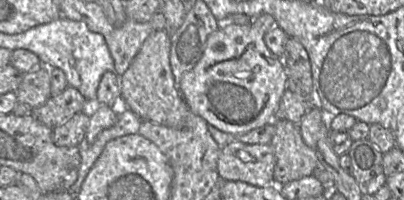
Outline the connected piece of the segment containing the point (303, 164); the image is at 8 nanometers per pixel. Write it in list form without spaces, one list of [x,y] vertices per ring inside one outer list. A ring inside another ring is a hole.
[[[274,118],[272,122],[275,124],[275,134],[270,141],[276,156],[273,173],[274,183],[285,184],[312,175],[321,167],[315,149],[304,143],[297,124],[283,118]]]

